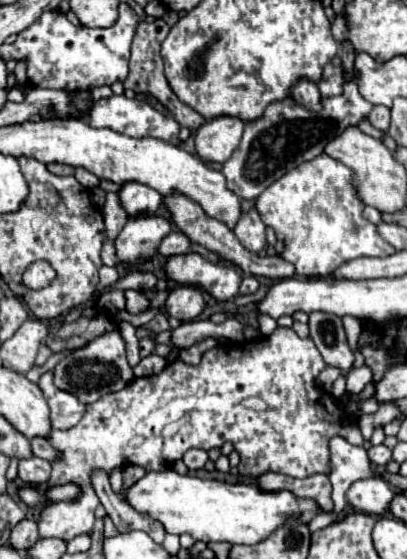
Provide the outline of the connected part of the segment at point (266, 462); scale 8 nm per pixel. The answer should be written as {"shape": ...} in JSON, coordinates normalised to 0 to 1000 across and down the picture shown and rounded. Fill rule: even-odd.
{"shape":[[[681,587],[666,601],[636,612],[592,612],[582,619],[538,615],[509,626],[484,655],[464,655],[450,644],[430,644],[405,655],[400,665],[356,676],[327,676],[302,698],[258,705],[229,723],[209,726],[199,755],[170,769],[130,769],[125,798],[155,812],[155,823],[130,830],[130,844],[115,869],[184,866],[199,877],[199,891],[165,898],[125,898],[106,905],[96,919],[96,955],[101,962],[150,962],[170,970],[184,959],[224,955],[233,937],[233,909],[243,891],[224,866],[224,848],[233,841],[258,841],[273,848],[283,837],[332,830],[361,844],[396,844],[420,837],[425,826],[445,823],[464,801],[518,805],[538,801],[548,791],[568,791],[592,816],[597,852],[641,852],[651,844],[686,844],[720,855],[754,855],[769,848],[813,844],[808,826],[808,787],[818,780],[848,784],[857,794],[887,798],[892,780],[877,762],[877,748],[848,741],[838,719],[813,705],[789,701],[779,691],[779,673],[799,658],[799,648],[764,612],[764,605],[735,605],[720,587]],[[602,712],[641,712],[656,719],[656,733],[602,730],[592,719]]]}

